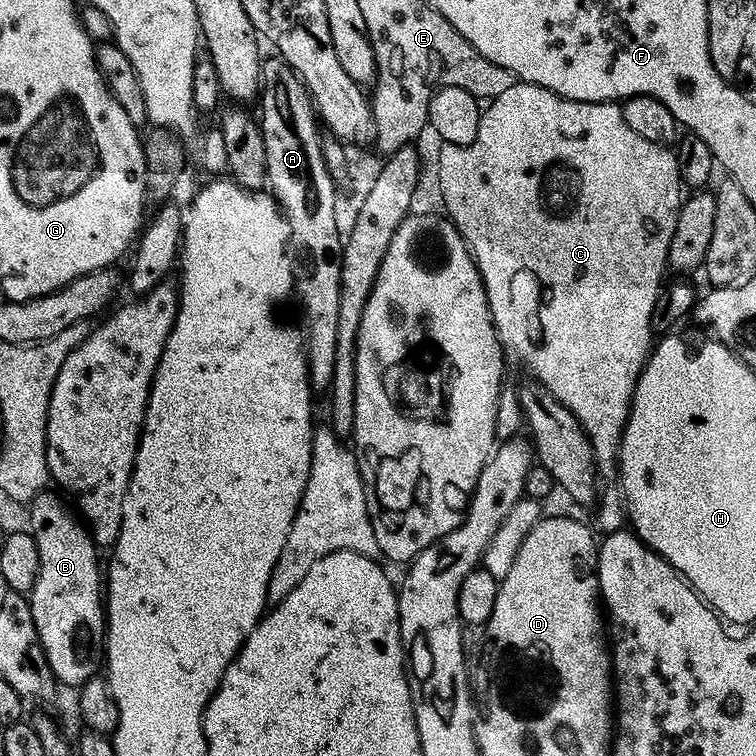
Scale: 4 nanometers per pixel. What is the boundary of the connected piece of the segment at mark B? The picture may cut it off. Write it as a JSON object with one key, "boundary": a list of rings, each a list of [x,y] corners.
{"boundary":[[[45,490],[32,499],[27,509],[28,516],[32,519],[30,531],[36,539],[40,563],[38,578],[30,593],[30,603],[34,626],[38,630],[40,645],[46,654],[50,670],[61,685],[69,684],[72,690],[76,690],[101,671],[102,657],[106,652],[106,608],[102,603],[102,564],[100,568],[99,562],[96,561],[96,543],[87,527],[74,515],[73,509],[65,504],[52,493],[52,490]]]}

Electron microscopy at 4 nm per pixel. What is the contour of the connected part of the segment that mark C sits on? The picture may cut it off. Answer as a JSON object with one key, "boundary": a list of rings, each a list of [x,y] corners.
{"boundary":[[[518,82],[514,86],[510,86],[510,90],[506,90],[502,94],[498,94],[480,113],[480,125],[478,126],[478,134],[474,138],[474,142],[469,144],[446,144],[441,143],[440,147],[440,192],[444,195],[444,208],[449,220],[455,224],[456,229],[462,234],[462,238],[468,243],[468,248],[472,251],[472,259],[476,261],[476,269],[480,271],[480,281],[484,283],[484,293],[488,296],[488,306],[492,315],[492,324],[496,328],[496,337],[500,339],[500,343],[505,353],[517,356],[530,371],[533,372],[535,379],[545,388],[550,395],[555,397],[560,404],[566,406],[578,418],[580,425],[583,426],[584,432],[587,433],[589,444],[592,447],[593,459],[596,461],[597,469],[600,471],[601,477],[604,479],[617,477],[619,471],[619,451],[620,438],[624,432],[625,422],[628,420],[628,411],[632,405],[633,390],[636,389],[636,383],[640,377],[640,372],[644,369],[644,361],[648,359],[650,351],[650,340],[648,344],[648,335],[652,332],[654,321],[652,319],[652,311],[656,305],[656,299],[660,297],[662,285],[665,283],[664,272],[668,268],[668,251],[670,250],[670,238],[674,238],[674,226],[676,219],[680,213],[682,203],[682,195],[680,196],[680,188],[682,189],[682,181],[680,178],[680,168],[676,164],[675,151],[669,150],[667,147],[650,142],[646,138],[642,138],[638,134],[634,134],[634,130],[630,130],[630,126],[626,126],[626,122],[622,118],[622,110],[620,104],[616,102],[578,102],[577,100],[567,100],[558,94],[554,94],[550,90],[546,90],[537,84],[526,84]]]}

